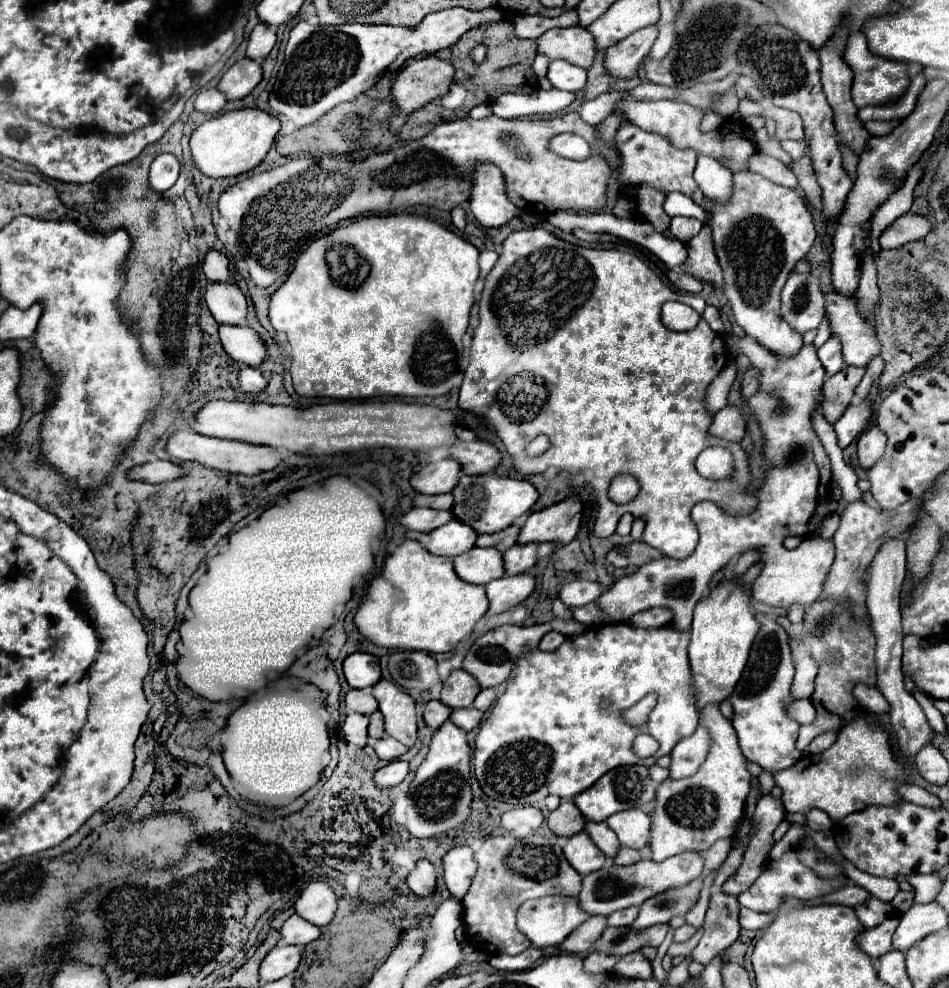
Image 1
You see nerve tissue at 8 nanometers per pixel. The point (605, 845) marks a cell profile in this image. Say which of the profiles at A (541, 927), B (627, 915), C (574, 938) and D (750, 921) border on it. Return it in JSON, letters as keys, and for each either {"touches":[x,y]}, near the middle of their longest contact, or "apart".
{"A":"apart","B":"apart","C":"apart","D":"apart"}

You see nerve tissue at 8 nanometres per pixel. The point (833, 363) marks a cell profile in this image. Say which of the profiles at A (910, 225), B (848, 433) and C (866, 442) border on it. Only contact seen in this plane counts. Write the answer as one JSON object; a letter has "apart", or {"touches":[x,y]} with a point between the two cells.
{"A":"apart","B":"apart","C":"apart"}

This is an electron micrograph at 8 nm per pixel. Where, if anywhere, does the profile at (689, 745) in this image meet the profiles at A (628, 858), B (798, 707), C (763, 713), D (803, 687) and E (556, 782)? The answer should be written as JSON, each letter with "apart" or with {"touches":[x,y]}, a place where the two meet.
{"A":"apart","B":"apart","C":"apart","D":"apart","E":{"touches":[684,738]}}

